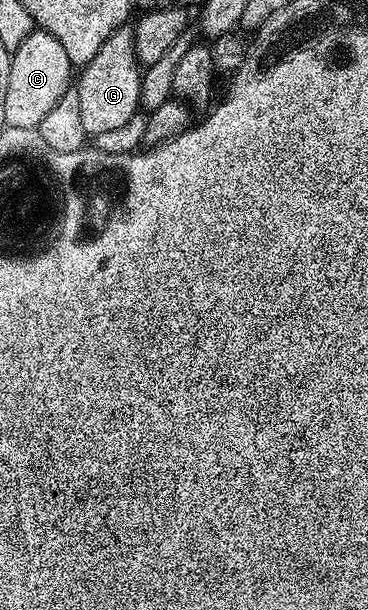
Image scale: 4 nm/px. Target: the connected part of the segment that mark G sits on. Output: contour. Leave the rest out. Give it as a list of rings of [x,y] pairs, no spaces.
[[[131,27],[116,28],[94,58],[83,65],[74,84],[74,91],[78,94],[78,106],[81,107],[80,115],[85,135],[95,138],[98,134],[110,133],[120,126],[126,126],[130,118],[138,115],[141,109],[141,75],[142,66],[136,61]]]

